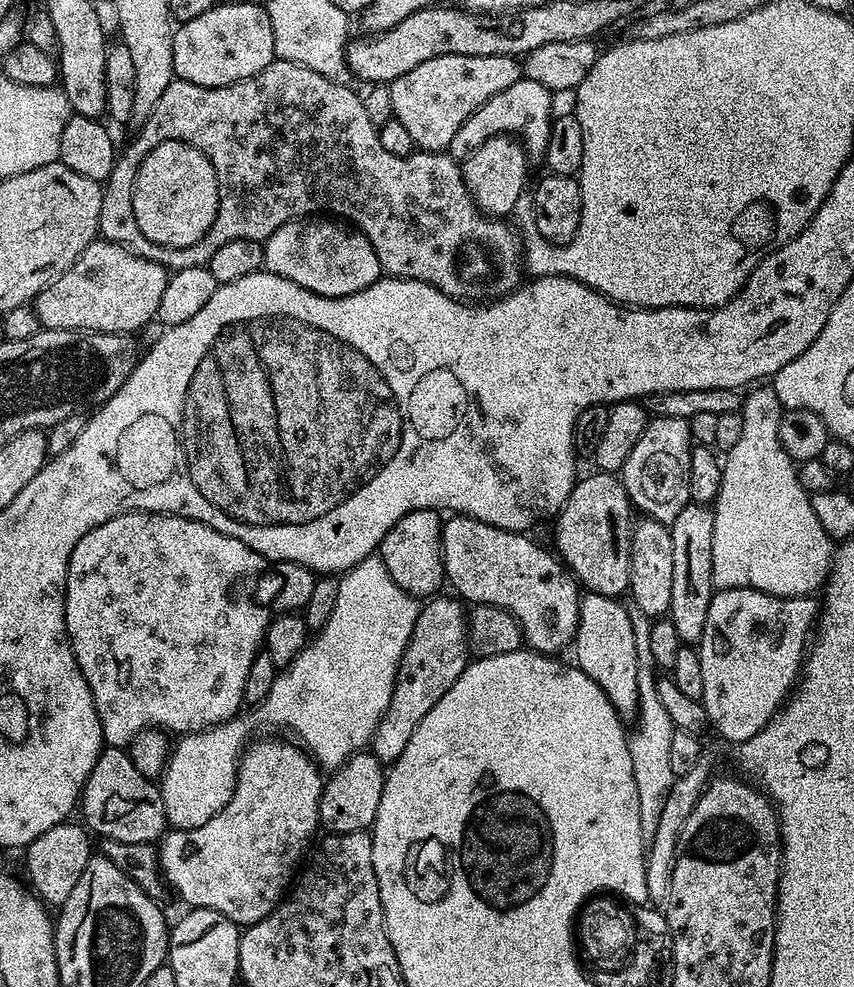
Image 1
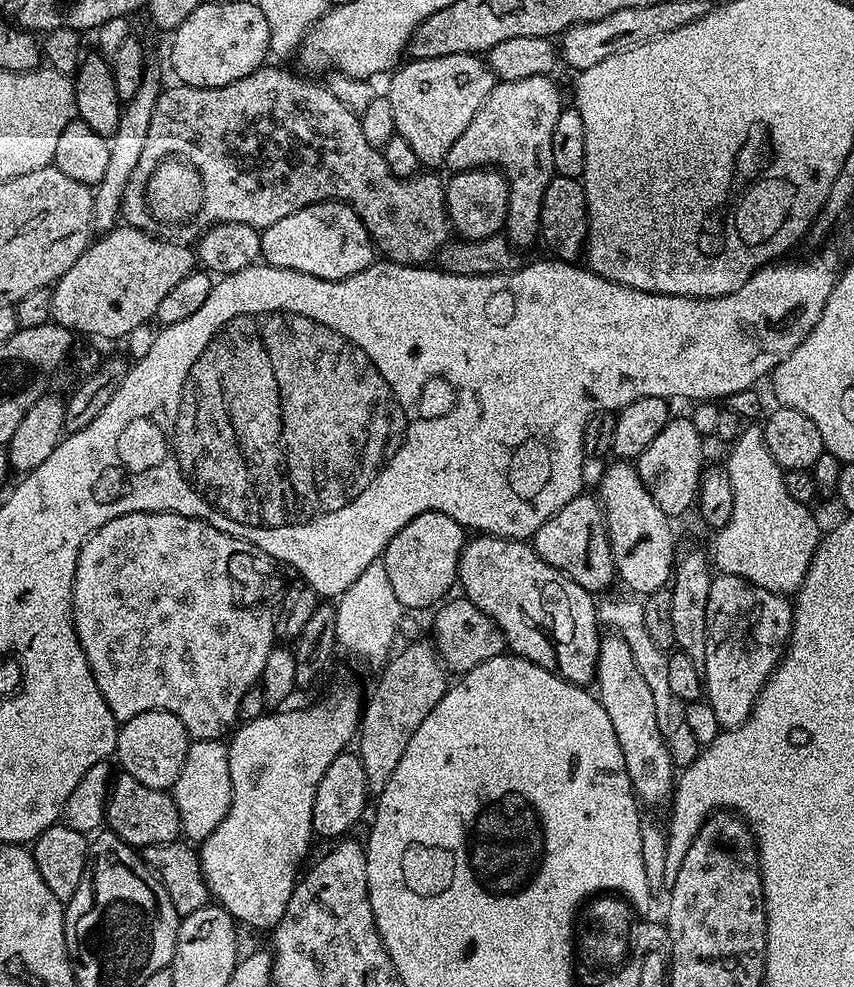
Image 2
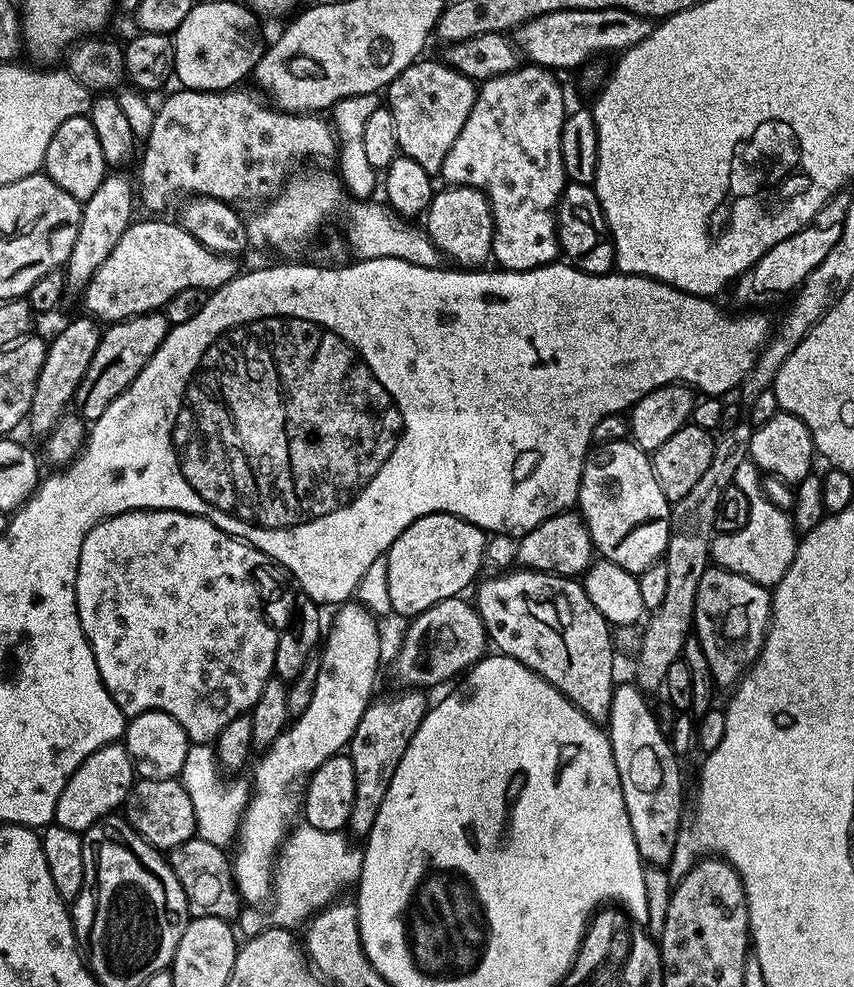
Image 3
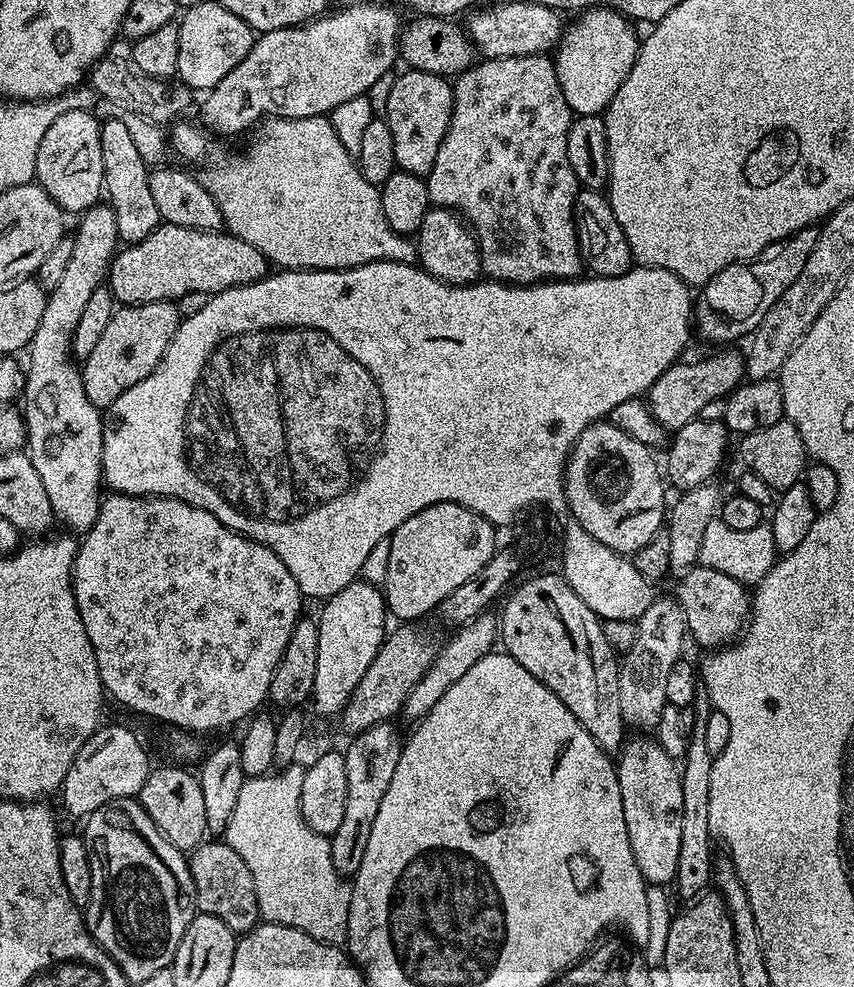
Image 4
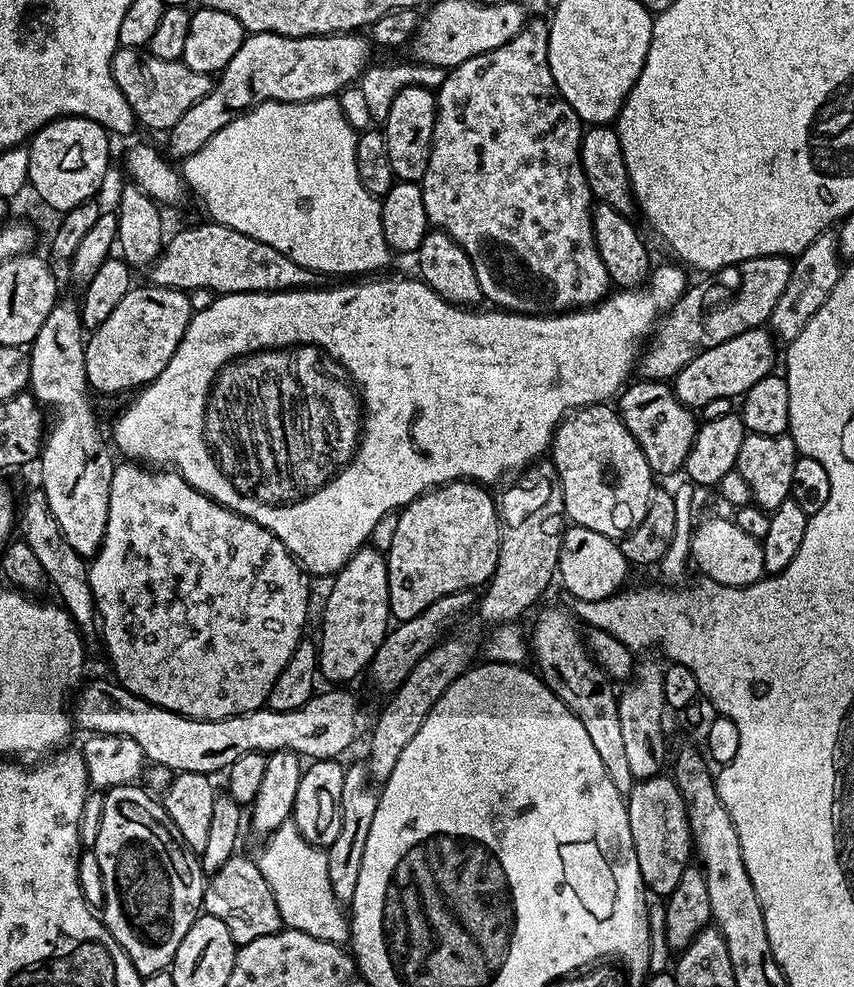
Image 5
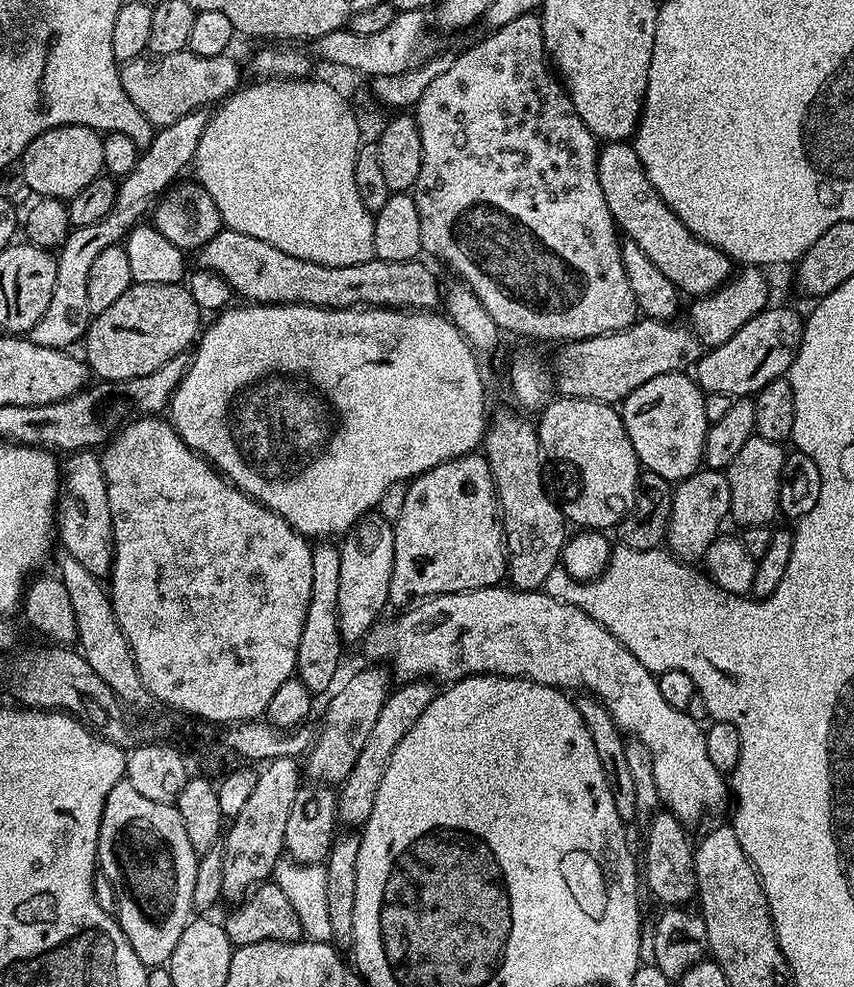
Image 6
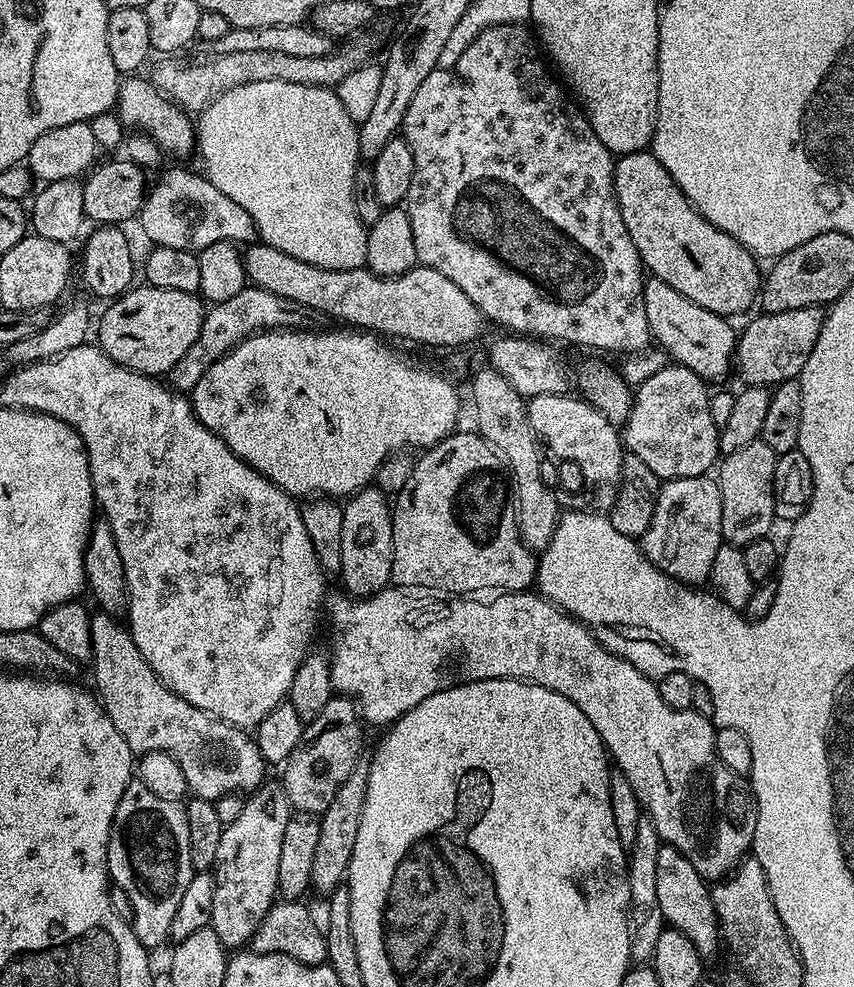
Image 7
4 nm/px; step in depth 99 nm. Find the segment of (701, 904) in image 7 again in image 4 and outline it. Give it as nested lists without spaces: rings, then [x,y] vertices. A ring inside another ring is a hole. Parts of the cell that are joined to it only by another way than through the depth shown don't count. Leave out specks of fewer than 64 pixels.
[[[637,735],[637,740],[629,739],[618,753],[616,777],[622,790],[622,810],[626,814],[626,830],[630,834],[630,850],[640,871],[640,877],[652,886],[668,886],[676,879],[678,870],[678,850],[682,850],[682,782],[677,761],[662,750],[655,738]]]

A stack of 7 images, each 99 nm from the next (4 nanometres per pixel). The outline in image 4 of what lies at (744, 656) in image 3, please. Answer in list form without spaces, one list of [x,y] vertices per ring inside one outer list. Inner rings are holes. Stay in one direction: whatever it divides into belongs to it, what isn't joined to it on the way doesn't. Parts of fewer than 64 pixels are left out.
[[[693,566],[679,577],[674,598],[684,608],[691,639],[696,639],[706,650],[719,650],[735,641],[743,633],[750,619],[750,592],[745,585],[738,583],[730,574],[718,574],[703,566]]]

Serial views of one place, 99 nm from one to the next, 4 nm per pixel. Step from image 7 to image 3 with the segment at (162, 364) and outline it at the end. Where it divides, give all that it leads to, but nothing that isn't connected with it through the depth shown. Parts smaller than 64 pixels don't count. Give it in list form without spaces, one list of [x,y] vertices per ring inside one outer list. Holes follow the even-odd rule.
[[[163,311],[147,312],[131,316],[128,320],[109,323],[100,333],[98,350],[86,370],[74,397],[74,408],[85,421],[97,420],[104,413],[108,403],[122,394],[138,378],[138,374],[150,362],[150,358],[168,337],[170,325]]]

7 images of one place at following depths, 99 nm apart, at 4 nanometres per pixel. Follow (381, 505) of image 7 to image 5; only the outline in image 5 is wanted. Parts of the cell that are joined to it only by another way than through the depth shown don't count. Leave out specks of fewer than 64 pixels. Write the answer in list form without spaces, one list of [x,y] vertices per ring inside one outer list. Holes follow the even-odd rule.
[[[365,546],[356,551],[342,566],[342,570],[331,577],[332,589],[324,600],[324,613],[320,616],[320,636],[318,635],[318,672],[328,680],[352,680],[363,673],[371,664],[378,646],[382,646],[385,636],[390,631],[390,613],[388,599],[390,586],[388,585],[388,562],[385,553],[374,547]]]

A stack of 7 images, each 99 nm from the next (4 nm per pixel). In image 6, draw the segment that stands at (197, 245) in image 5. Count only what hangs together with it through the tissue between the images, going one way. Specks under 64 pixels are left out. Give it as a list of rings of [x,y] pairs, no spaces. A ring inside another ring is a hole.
[[[224,228],[220,232],[214,234],[214,238],[210,238],[203,248],[199,249],[199,263],[203,267],[211,269],[212,272],[219,273],[220,276],[226,278],[226,282],[231,286],[233,293],[237,297],[245,296],[245,301],[254,304],[305,304],[306,306],[318,306],[319,308],[358,308],[361,306],[375,306],[377,308],[399,308],[401,310],[432,310],[441,303],[442,292],[436,288],[436,276],[427,268],[426,265],[420,264],[419,259],[407,260],[406,262],[386,262],[385,260],[377,260],[375,258],[366,262],[358,262],[358,266],[322,266],[318,262],[310,262],[306,258],[294,258],[294,254],[285,254],[282,250],[278,250],[278,246],[270,246],[270,242],[262,242],[262,238],[250,238],[241,232],[235,232],[233,228]]]

